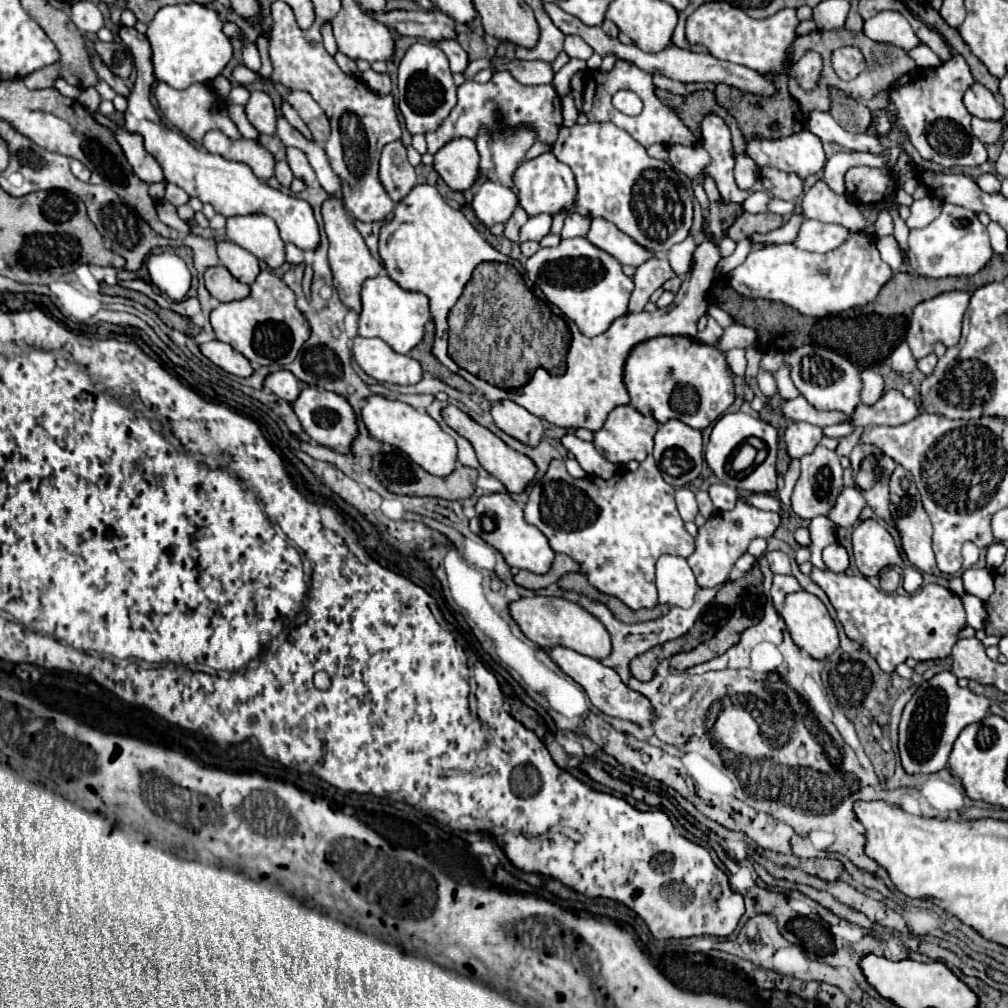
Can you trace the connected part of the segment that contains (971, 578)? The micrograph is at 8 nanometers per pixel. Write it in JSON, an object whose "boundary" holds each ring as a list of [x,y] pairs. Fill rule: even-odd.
{"boundary":[[[970,568],[962,574],[964,580],[964,588],[968,594],[978,596],[982,602],[986,602],[990,598],[990,594],[994,592],[994,580],[992,580],[992,572],[988,568]]]}

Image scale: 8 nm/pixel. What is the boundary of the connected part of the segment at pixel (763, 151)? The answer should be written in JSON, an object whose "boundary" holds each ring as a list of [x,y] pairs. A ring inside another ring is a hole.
{"boundary":[[[808,130],[780,140],[754,138],[746,146],[746,154],[758,168],[768,166],[784,172],[796,172],[800,178],[820,172],[826,164],[822,140]]]}

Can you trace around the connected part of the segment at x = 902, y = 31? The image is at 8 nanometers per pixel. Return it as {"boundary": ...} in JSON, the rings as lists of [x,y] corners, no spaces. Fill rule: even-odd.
{"boundary":[[[878,12],[874,18],[864,22],[862,32],[880,44],[890,44],[902,50],[910,50],[920,44],[912,26],[900,12]]]}

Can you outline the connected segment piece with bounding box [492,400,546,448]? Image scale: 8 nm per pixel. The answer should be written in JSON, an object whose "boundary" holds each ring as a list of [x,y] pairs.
{"boundary":[[[504,400],[504,404],[494,404],[492,406],[492,418],[494,424],[506,432],[508,436],[520,440],[522,444],[534,448],[538,446],[540,438],[546,432],[546,426],[542,424],[540,418],[532,416],[528,410],[520,408],[518,404]]]}

